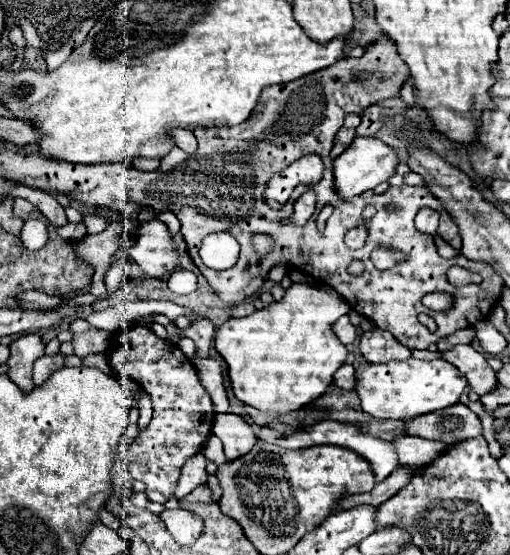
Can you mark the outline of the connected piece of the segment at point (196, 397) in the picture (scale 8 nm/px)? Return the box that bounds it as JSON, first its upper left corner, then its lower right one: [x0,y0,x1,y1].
[106,323,216,503]

